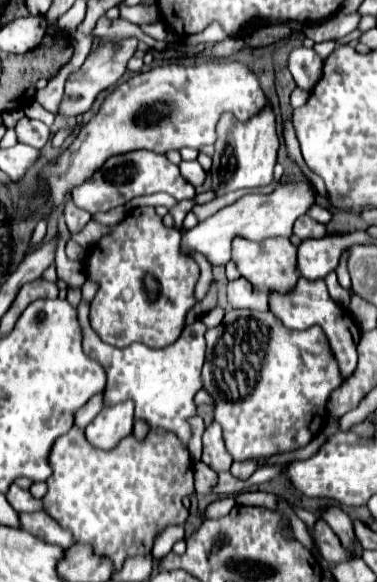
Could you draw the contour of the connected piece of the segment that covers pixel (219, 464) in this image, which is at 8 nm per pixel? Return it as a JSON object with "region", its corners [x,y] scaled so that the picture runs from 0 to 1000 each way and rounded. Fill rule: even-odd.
{"region":[[[570,723],[549,730],[538,741],[538,789],[533,792],[554,799],[565,809],[602,809],[618,796],[592,761],[592,737]]]}

